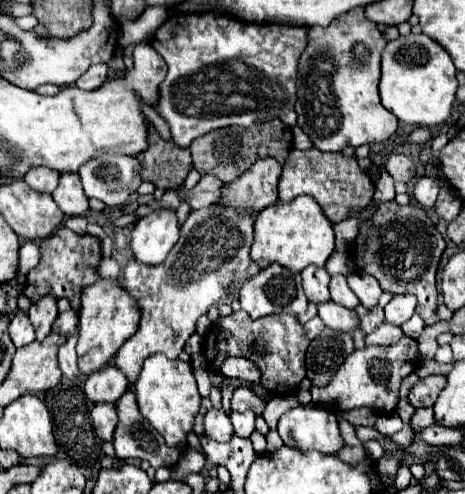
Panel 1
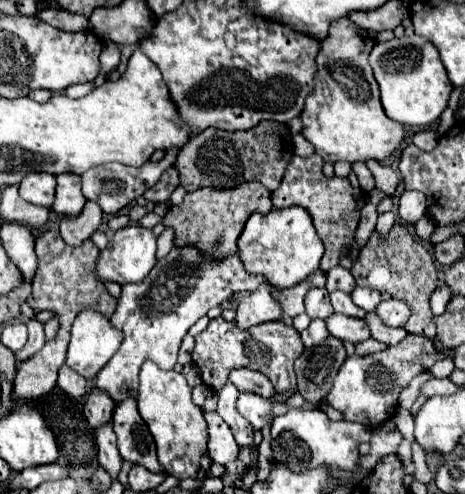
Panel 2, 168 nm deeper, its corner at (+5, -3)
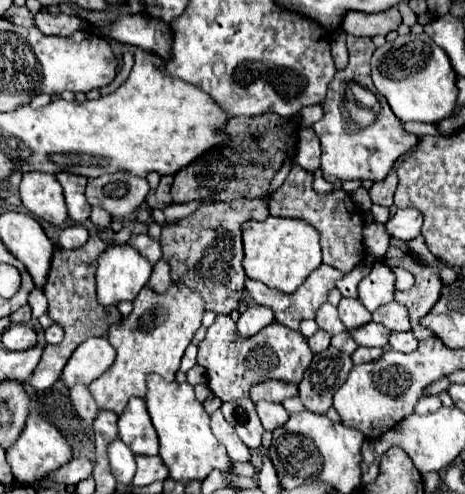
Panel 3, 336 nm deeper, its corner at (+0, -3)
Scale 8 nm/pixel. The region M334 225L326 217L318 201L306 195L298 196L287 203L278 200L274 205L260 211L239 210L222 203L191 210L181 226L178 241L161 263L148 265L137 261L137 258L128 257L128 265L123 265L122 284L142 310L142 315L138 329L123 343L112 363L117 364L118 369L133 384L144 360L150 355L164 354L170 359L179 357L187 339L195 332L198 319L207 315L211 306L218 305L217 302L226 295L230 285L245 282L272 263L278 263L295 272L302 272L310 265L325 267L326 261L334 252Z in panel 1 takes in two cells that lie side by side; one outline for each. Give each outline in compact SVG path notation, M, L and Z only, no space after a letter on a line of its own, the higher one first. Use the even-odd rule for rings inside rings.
M298 196L287 203L278 200L274 205L259 211L254 223L254 244L250 255L261 269L272 263L295 272L302 272L310 265L325 267L326 261L334 252L334 225L318 201L312 197Z
M222 203L191 210L181 226L178 241L161 263L148 265L137 261L137 258L128 257L128 265L122 267L122 284L142 310L142 315L138 329L123 343L112 363L117 364L118 369L126 374L130 384L136 381L144 360L150 355L164 354L170 359L178 358L187 339L195 332L198 319L207 315L211 306L218 305L217 302L226 295L230 285L243 283L261 271L257 261L250 255L258 213L253 209L239 210Z

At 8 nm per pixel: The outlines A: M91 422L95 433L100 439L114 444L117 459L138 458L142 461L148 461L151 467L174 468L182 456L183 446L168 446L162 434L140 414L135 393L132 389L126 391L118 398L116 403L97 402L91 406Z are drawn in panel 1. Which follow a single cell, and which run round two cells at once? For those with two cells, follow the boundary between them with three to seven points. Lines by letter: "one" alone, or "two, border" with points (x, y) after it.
A: two, border (115, 403), (117, 422), (111, 441)

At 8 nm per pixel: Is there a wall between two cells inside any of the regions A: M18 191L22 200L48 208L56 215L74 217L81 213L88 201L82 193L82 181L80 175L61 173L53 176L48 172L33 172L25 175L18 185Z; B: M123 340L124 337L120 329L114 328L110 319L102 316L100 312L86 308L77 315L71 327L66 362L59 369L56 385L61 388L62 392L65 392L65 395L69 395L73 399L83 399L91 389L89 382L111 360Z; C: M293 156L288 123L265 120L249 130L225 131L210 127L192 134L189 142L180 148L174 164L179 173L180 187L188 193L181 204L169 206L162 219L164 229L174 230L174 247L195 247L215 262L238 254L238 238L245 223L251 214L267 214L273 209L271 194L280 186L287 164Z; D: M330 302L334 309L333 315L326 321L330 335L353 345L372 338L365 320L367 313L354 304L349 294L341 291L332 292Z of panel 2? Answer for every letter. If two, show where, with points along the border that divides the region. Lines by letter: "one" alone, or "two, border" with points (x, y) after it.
A: two, border (56, 176), (54, 193), (51, 209)
B: two, border (65, 365), (71, 367), (89, 381)
C: two, border (188, 192), (199, 187), (237, 187), (242, 183), (256, 180), (271, 193)
D: two, border (334, 313), (349, 316), (364, 319)

